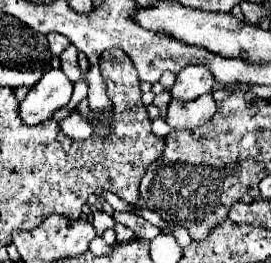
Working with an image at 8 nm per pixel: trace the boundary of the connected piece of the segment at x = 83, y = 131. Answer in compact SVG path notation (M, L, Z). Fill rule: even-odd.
M73 109L71 113L73 113L73 115L69 115L67 119L63 119L63 121L59 123L61 131L63 131L69 139L87 139L87 137L91 137L91 135L93 135L91 123L89 123L85 117L81 117L75 109Z

